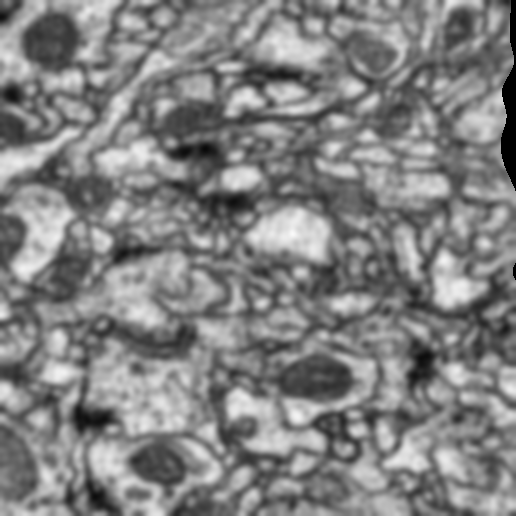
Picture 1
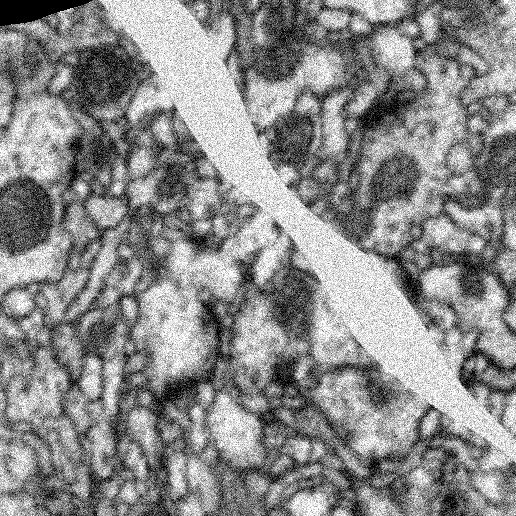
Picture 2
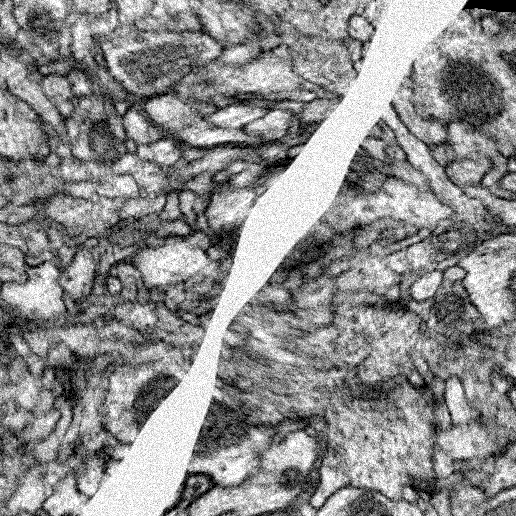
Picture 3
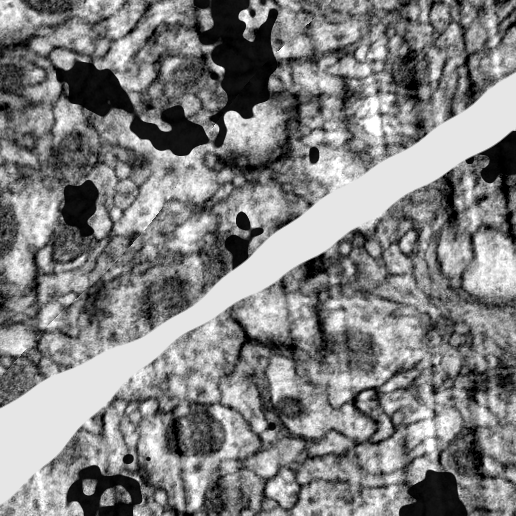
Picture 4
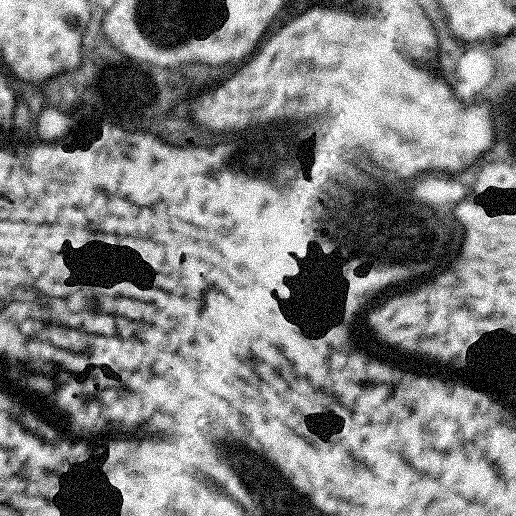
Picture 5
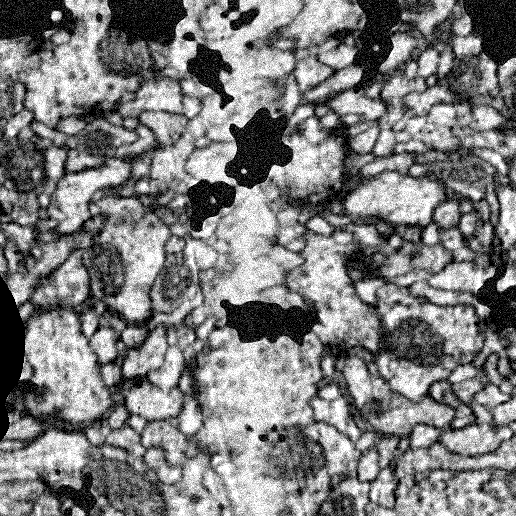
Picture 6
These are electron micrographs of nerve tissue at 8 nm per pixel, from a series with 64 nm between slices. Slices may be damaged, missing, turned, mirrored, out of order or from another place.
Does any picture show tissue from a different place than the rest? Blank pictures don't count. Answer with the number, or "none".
5

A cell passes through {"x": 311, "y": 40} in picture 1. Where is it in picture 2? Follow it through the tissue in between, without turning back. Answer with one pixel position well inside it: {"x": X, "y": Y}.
{"x": 37, "y": 397}

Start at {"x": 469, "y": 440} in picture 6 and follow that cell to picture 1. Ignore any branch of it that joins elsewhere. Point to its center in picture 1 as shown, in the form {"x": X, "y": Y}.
{"x": 365, "y": 471}

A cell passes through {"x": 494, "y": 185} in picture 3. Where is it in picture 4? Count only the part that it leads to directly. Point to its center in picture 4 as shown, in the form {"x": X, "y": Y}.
{"x": 37, "y": 104}

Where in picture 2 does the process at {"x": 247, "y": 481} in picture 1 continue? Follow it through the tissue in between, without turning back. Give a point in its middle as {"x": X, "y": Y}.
{"x": 515, "y": 235}

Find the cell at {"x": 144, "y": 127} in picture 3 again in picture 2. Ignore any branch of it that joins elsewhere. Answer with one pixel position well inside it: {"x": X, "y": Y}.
{"x": 129, "y": 493}

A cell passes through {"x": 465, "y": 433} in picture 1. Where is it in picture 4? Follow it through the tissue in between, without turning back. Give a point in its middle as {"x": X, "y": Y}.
{"x": 446, "y": 425}

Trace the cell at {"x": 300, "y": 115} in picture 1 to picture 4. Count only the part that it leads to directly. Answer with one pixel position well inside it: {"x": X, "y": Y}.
{"x": 294, "y": 48}

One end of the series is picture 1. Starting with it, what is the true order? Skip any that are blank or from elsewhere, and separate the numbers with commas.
1, 3, 6, 4, 2

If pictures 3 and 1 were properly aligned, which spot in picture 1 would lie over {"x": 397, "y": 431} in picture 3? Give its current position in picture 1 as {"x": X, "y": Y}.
{"x": 126, "y": 373}

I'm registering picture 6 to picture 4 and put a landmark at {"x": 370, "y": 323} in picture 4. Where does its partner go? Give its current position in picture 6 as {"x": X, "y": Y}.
{"x": 428, "y": 313}

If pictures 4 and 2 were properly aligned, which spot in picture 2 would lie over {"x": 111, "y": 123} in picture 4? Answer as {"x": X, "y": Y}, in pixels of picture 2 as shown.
{"x": 159, "y": 230}

